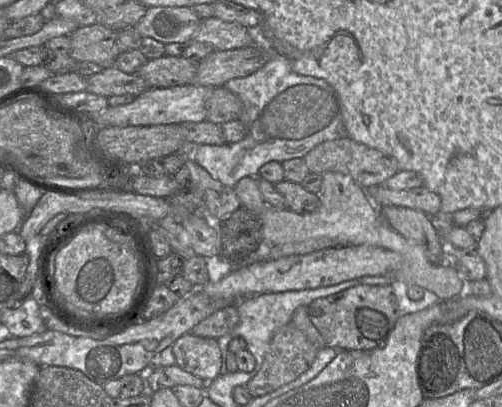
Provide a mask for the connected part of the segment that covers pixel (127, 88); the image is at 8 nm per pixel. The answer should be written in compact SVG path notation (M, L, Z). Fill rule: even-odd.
M111 65L87 77L85 91L105 97L123 94L136 97L149 89L146 81L137 73L128 74Z

